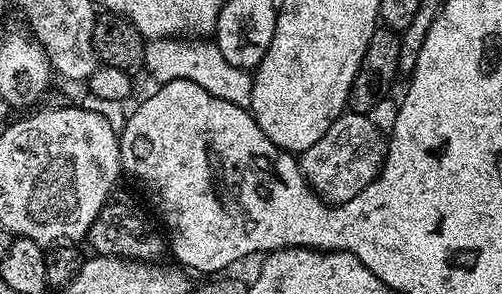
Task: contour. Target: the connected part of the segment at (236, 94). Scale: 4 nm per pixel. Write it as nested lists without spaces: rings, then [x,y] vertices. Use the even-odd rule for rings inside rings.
[[[154,38],[146,41],[144,73],[149,73],[154,78],[154,83],[160,84],[171,80],[191,80],[191,84],[199,84],[199,88],[207,88],[211,96],[219,96],[219,100],[227,100],[227,104],[248,107],[251,100],[251,88],[253,87],[253,76],[250,71],[243,68],[235,68],[219,52],[216,41],[213,40],[186,40],[180,38]]]

